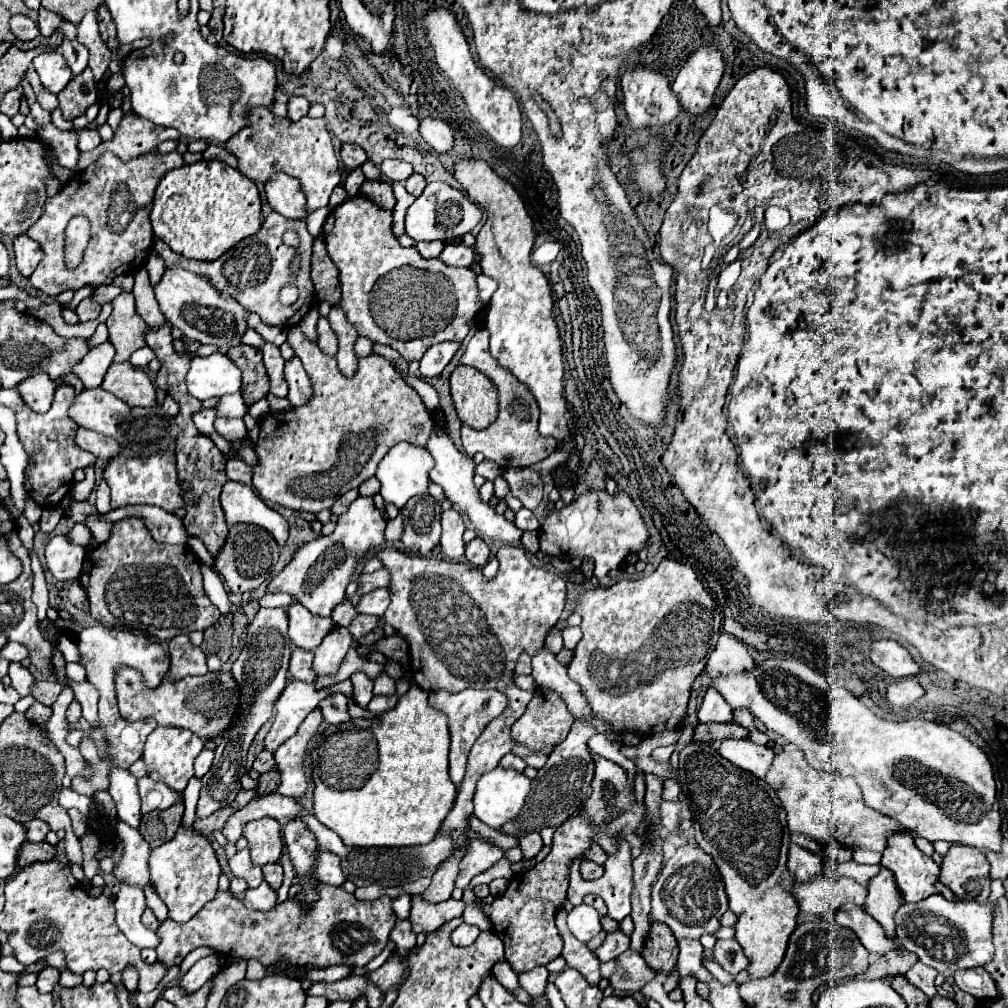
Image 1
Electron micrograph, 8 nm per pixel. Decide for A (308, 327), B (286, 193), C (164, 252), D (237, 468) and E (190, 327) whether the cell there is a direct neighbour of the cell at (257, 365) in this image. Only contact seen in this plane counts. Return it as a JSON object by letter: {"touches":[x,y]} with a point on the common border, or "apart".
{"A":"apart","B":"apart","C":"apart","D":"apart","E":{"touches":[233,347]}}

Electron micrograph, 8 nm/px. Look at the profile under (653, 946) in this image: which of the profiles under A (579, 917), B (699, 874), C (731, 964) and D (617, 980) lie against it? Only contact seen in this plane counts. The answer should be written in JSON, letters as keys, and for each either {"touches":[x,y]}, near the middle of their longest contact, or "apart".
{"A":"apart","B":{"touches":[667,925]},"C":"apart","D":{"touches":[648,963]}}

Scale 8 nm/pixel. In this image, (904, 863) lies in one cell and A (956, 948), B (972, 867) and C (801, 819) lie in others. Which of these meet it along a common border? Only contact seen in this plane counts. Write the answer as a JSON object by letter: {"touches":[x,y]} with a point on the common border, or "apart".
{"A":{"touches":[929,896]},"B":{"touches":[946,886]},"C":{"touches":[890,837]}}

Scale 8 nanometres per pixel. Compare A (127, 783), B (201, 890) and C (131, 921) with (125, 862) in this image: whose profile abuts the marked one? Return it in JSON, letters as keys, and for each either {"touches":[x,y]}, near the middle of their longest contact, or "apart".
{"A":{"touches":[127,824]},"B":{"touches":[147,867]},"C":{"touches":[132,885]}}

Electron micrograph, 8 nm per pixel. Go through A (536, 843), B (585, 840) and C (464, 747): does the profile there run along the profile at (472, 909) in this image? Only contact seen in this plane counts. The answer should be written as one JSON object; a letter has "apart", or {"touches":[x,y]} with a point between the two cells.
{"A":"apart","B":{"touches":[486,916]},"C":"apart"}

